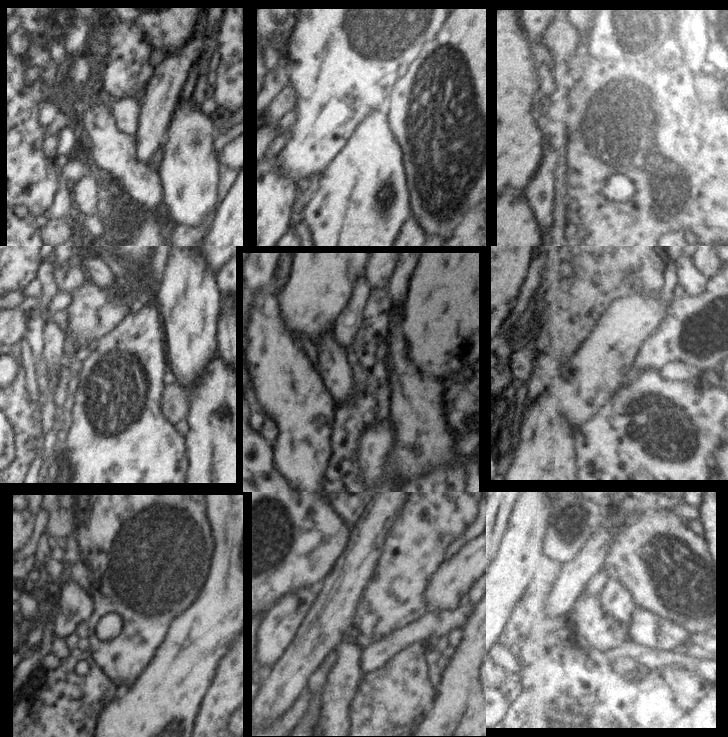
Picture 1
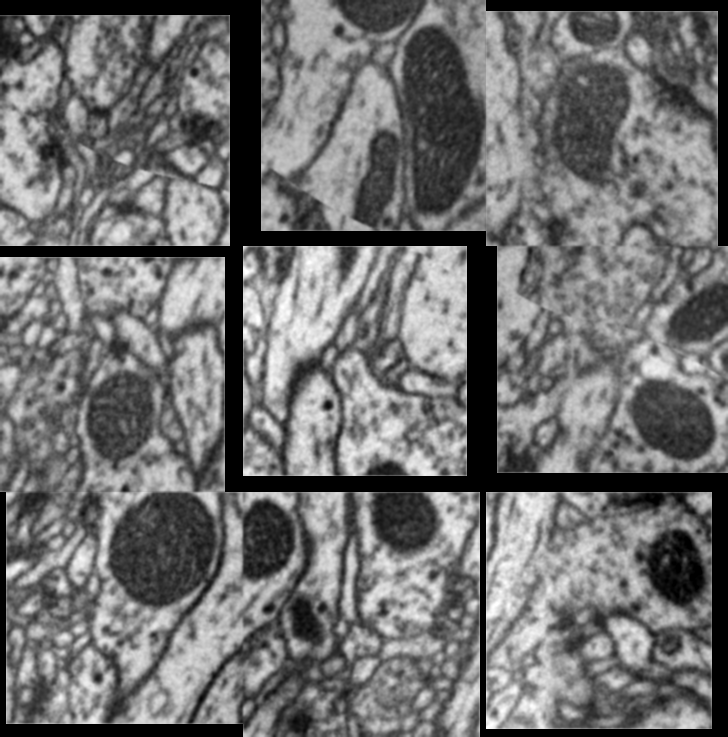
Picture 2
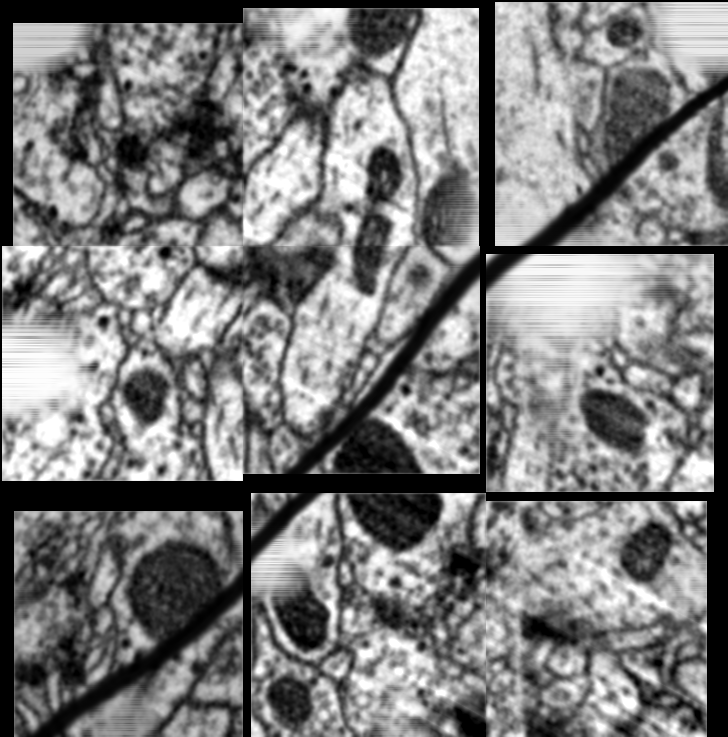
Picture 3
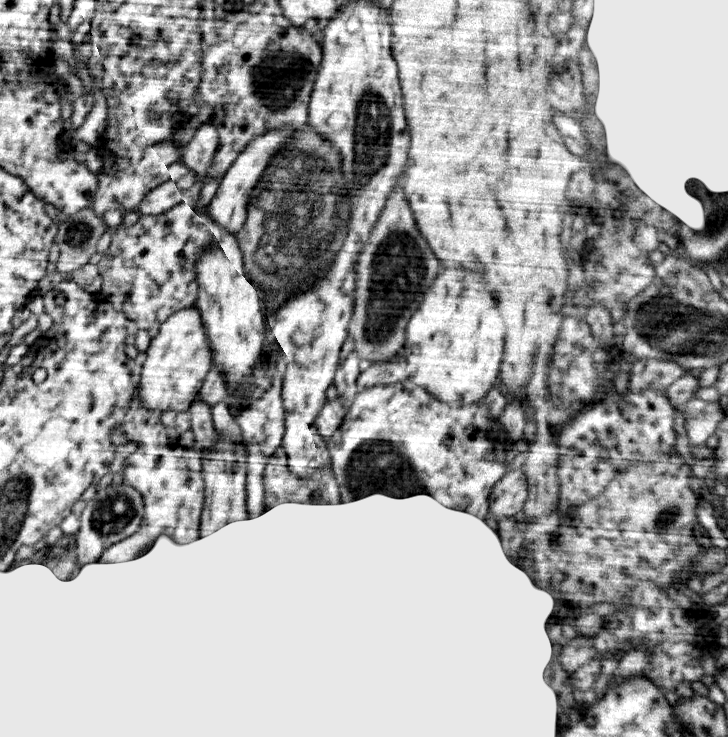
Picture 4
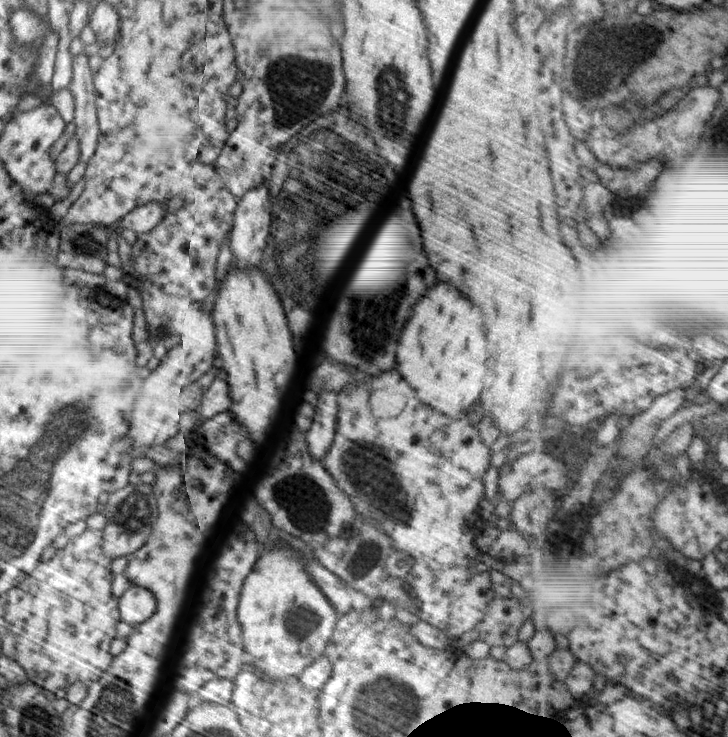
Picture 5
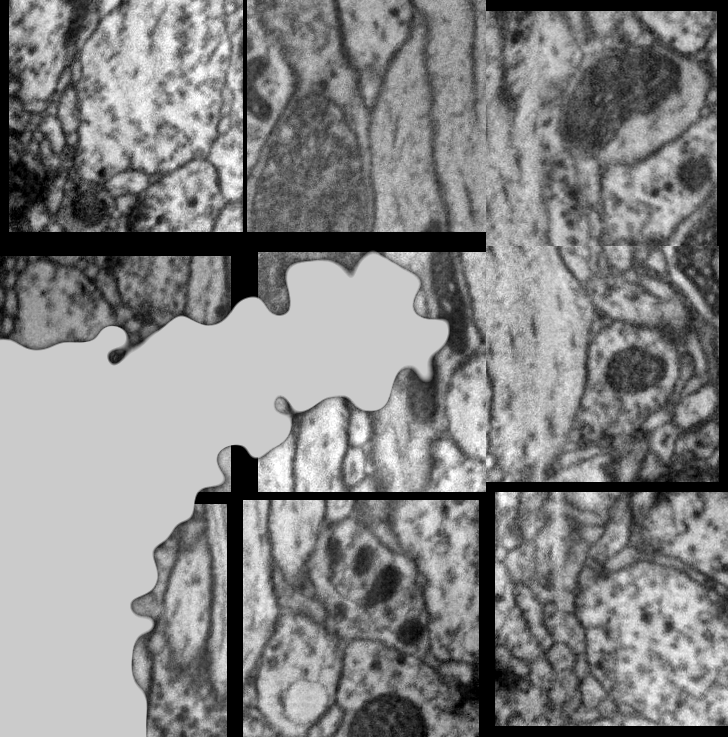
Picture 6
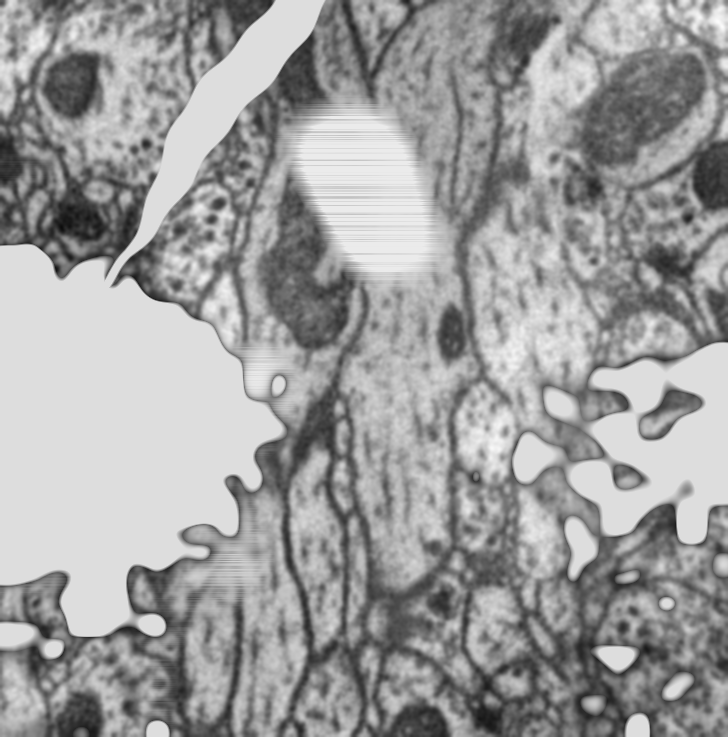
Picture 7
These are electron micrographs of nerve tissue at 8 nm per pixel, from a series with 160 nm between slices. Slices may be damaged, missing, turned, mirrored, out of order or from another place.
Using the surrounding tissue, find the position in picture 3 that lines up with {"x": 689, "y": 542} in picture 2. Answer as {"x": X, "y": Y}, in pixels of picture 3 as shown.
{"x": 666, "y": 548}

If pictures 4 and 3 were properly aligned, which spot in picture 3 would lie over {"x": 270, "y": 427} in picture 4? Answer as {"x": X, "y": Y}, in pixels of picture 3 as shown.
{"x": 270, "y": 406}

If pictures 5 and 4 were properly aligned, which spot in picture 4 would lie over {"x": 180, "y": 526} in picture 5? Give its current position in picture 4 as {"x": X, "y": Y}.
{"x": 161, "y": 511}

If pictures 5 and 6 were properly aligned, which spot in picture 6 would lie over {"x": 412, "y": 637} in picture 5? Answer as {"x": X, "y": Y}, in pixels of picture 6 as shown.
{"x": 416, "y": 669}

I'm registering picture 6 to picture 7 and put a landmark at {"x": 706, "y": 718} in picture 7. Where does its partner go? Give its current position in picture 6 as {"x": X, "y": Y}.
{"x": 692, "y": 691}

